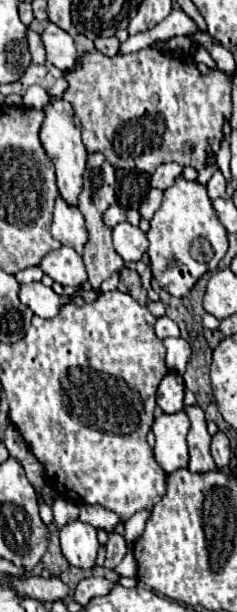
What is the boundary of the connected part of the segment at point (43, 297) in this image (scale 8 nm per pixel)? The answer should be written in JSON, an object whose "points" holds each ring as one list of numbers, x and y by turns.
{"points":[[28,283,20,285,20,301,28,305,34,311,34,315,42,319,52,319,60,309,62,297,42,283]]}

